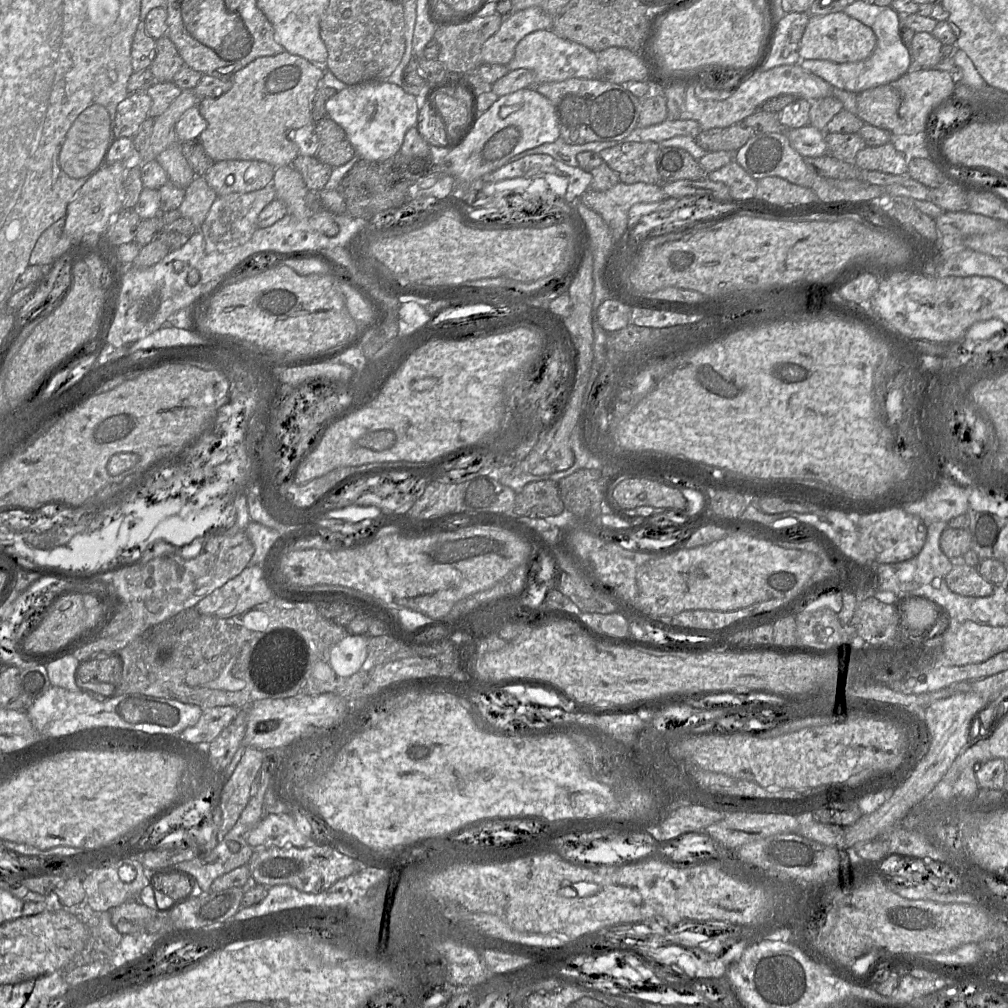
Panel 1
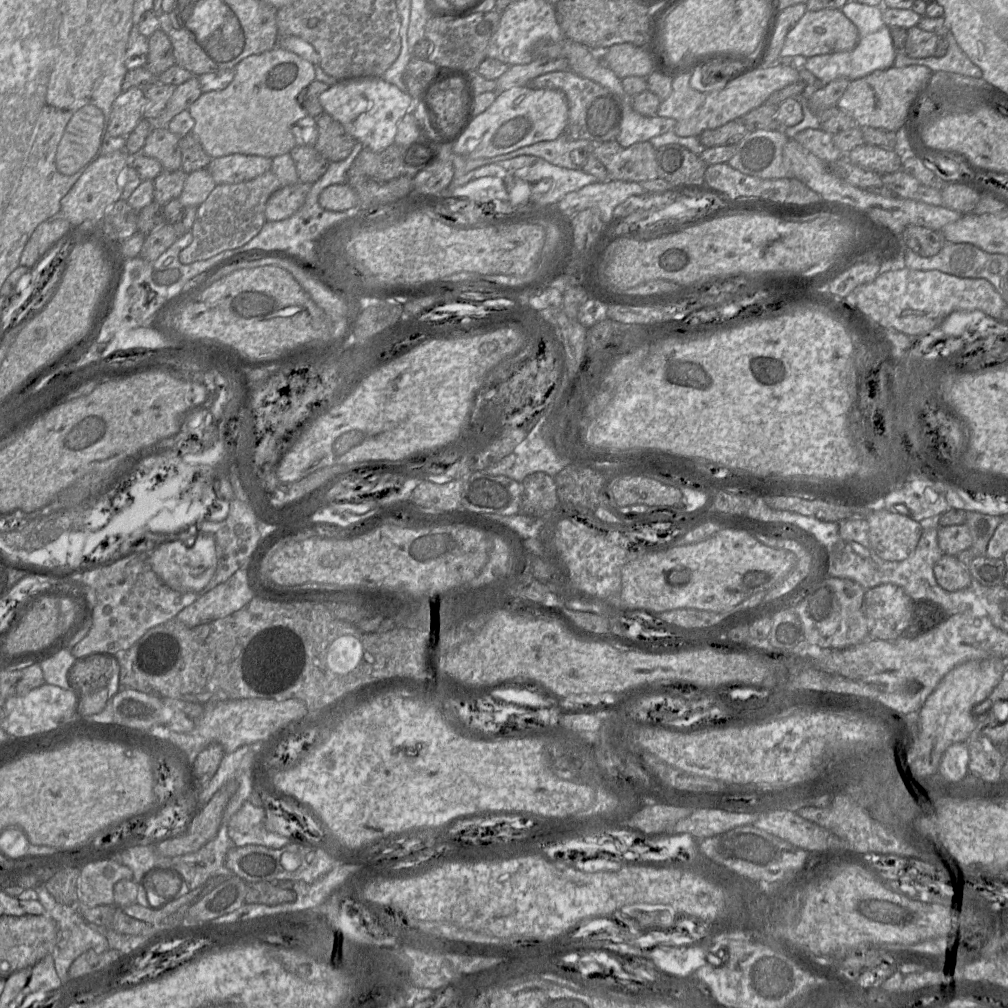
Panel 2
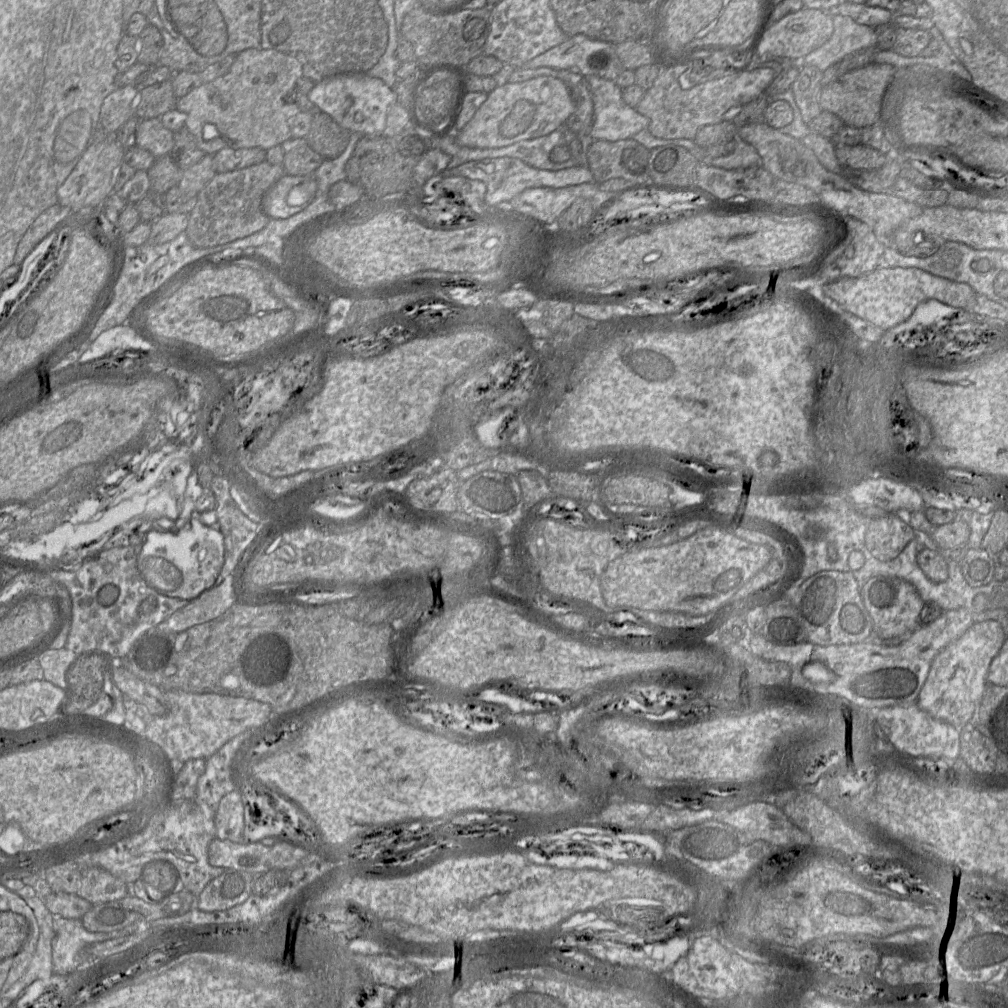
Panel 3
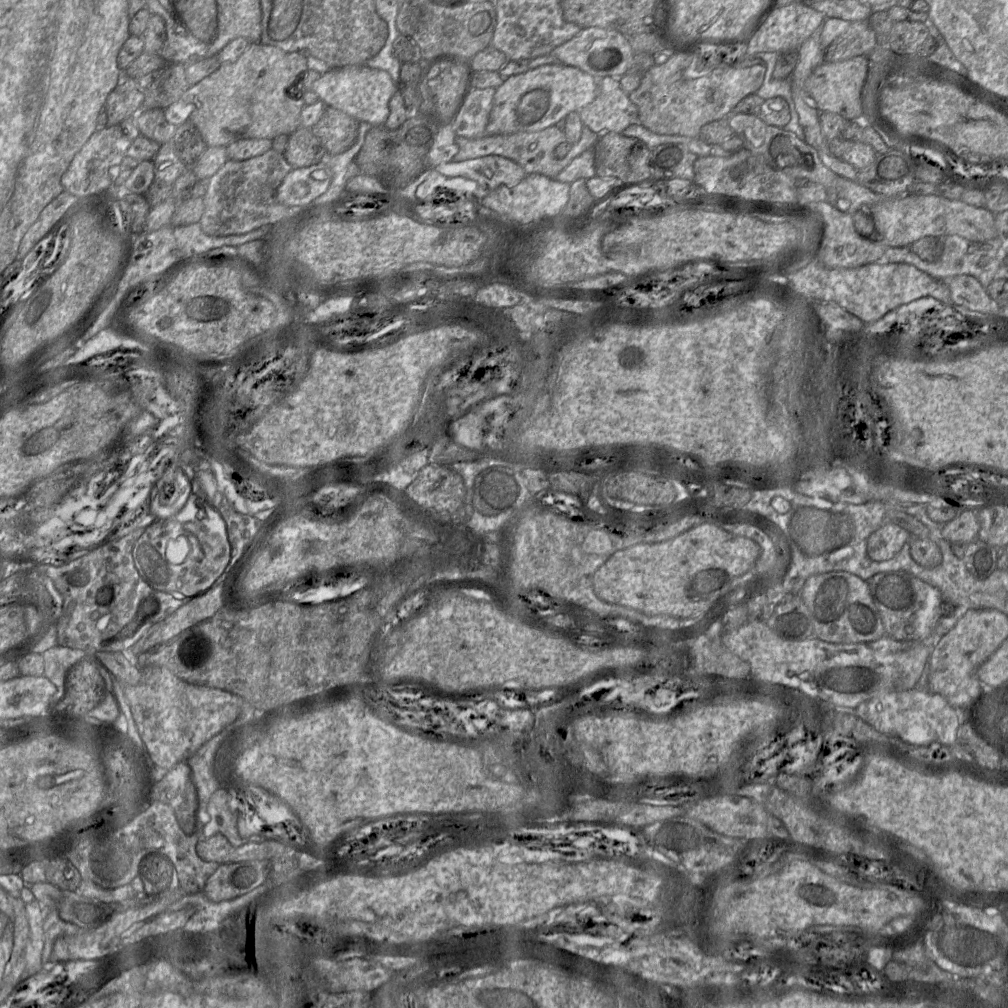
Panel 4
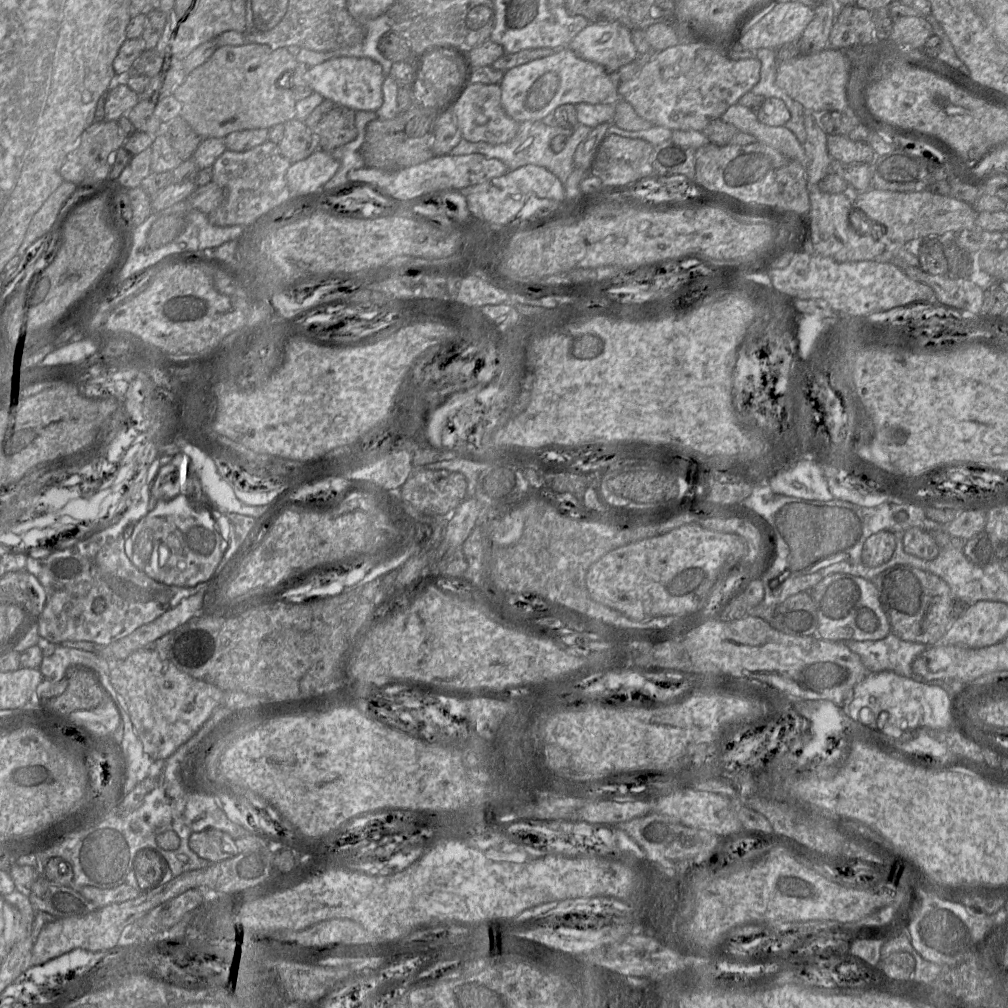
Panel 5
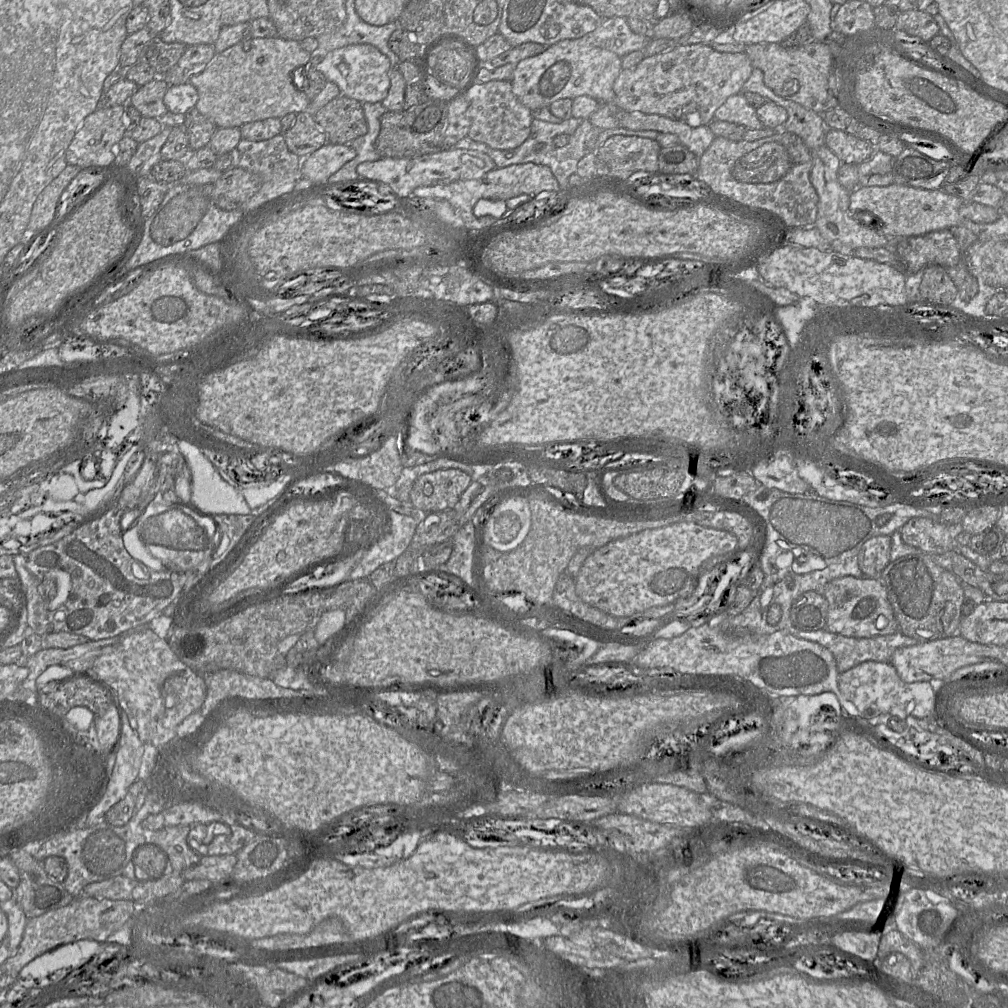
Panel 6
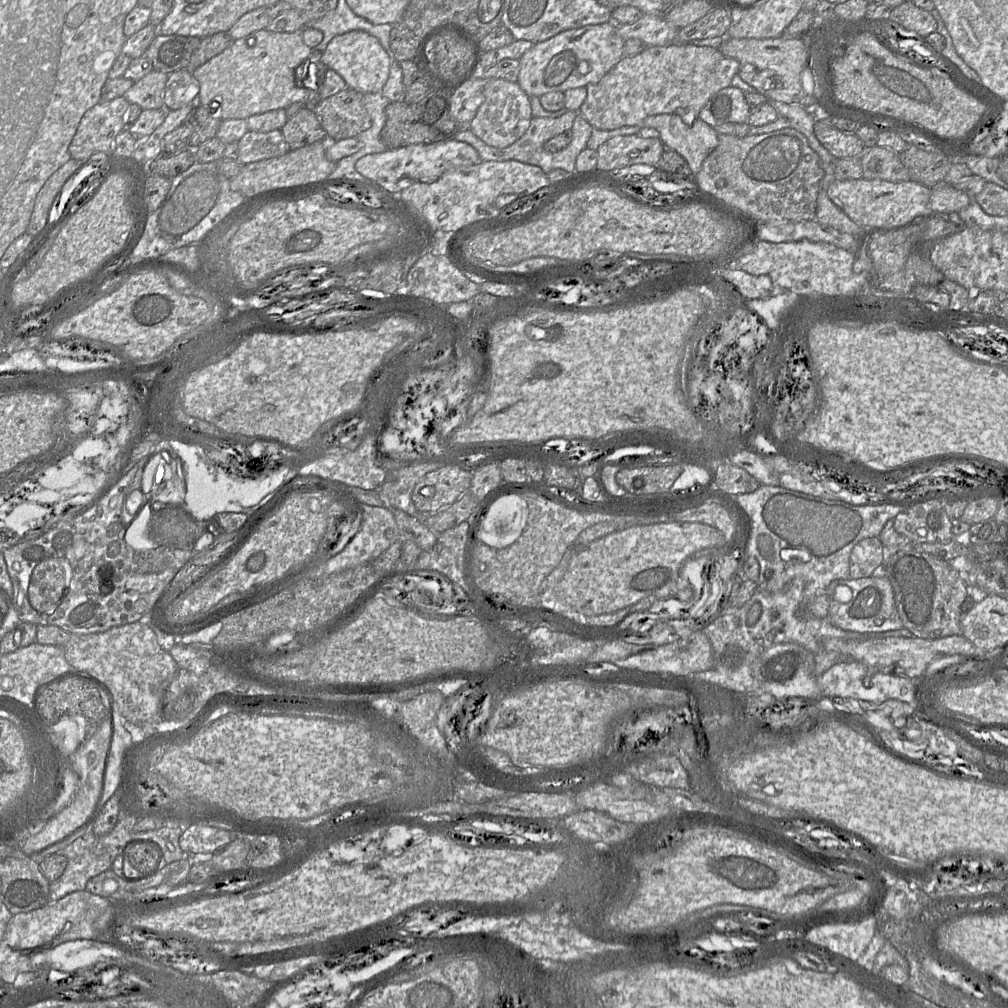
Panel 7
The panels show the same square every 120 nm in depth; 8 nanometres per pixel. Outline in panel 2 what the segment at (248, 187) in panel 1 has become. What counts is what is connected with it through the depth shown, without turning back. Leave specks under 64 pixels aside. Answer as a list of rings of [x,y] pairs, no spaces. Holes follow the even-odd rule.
[[[236,153],[213,158],[207,169],[219,185],[250,181],[271,170],[271,167],[271,158]]]

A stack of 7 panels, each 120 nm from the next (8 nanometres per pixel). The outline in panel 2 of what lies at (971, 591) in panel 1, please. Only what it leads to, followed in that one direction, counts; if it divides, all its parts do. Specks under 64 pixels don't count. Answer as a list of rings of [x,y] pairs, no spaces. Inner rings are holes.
[[[943,554],[933,567],[937,583],[945,590],[957,591],[970,586],[972,577],[968,567],[956,556]]]

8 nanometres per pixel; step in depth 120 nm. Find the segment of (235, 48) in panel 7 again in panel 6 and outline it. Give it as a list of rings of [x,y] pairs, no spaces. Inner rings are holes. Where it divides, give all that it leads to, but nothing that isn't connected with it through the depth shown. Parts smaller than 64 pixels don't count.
[[[284,37],[247,38],[226,49],[211,60],[206,68],[190,78],[189,82],[197,89],[198,101],[195,108],[215,123],[218,128],[241,127],[242,125],[267,118],[281,118],[288,113],[310,110],[310,101],[304,91],[292,83],[295,69],[309,67],[312,53],[301,46],[301,41]]]

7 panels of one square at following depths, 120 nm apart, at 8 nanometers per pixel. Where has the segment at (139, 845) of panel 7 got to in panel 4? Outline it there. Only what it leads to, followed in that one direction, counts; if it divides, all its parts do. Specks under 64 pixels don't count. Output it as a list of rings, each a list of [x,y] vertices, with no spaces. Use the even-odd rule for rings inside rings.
[[[162,854],[147,855],[141,862],[139,875],[130,885],[140,898],[155,898],[156,896],[147,896],[151,890],[163,893],[179,887],[173,863]]]

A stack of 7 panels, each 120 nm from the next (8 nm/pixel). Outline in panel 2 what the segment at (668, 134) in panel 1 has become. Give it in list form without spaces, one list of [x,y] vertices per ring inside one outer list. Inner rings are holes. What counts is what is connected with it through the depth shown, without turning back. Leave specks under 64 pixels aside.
[[[632,108],[629,114],[623,115],[616,141],[622,147],[629,147],[634,143],[649,141],[652,137],[674,131],[676,123],[673,118],[643,116]]]

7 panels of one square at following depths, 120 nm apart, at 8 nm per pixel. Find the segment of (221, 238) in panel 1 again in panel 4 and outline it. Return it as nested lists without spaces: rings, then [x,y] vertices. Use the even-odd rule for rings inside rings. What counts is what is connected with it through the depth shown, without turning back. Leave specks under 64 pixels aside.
[[[272,148],[262,155],[243,160],[228,161],[209,178],[203,197],[204,212],[199,221],[203,232],[209,236],[229,236],[248,233],[270,225],[300,207],[288,207],[276,200],[276,191],[285,176],[292,170],[284,155]]]

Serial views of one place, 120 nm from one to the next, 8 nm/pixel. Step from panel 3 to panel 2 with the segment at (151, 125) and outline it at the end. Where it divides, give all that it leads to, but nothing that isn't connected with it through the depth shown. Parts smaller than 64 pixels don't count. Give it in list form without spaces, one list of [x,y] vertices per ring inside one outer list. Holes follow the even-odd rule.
[[[152,128],[145,140],[142,153],[157,159],[164,170],[179,170],[182,164],[179,138],[168,128]]]

